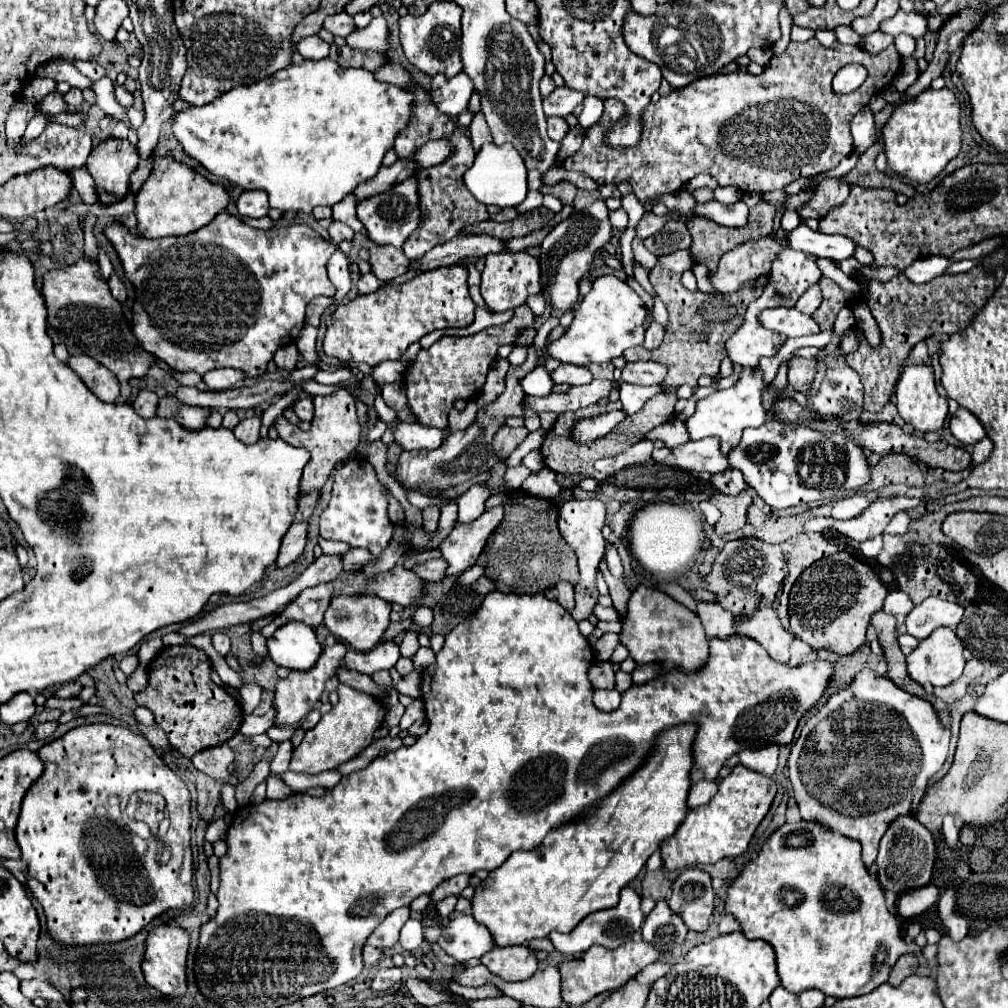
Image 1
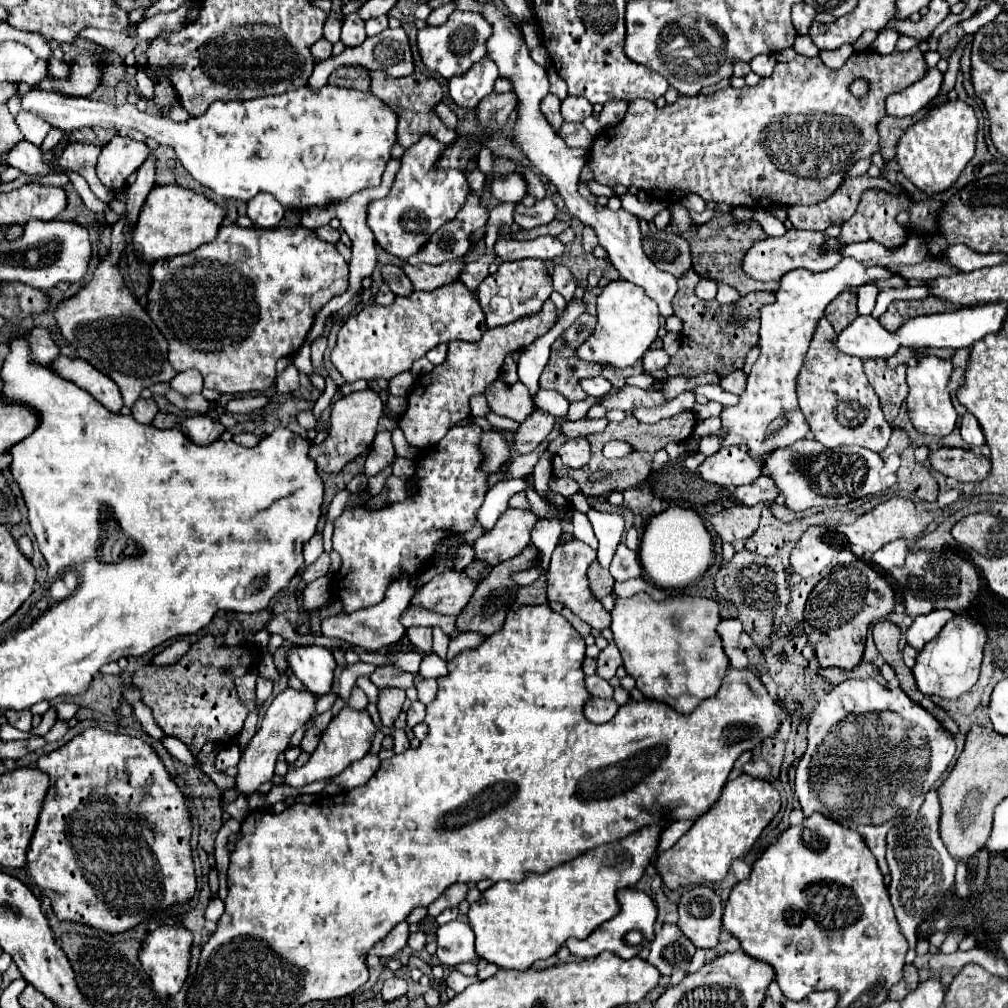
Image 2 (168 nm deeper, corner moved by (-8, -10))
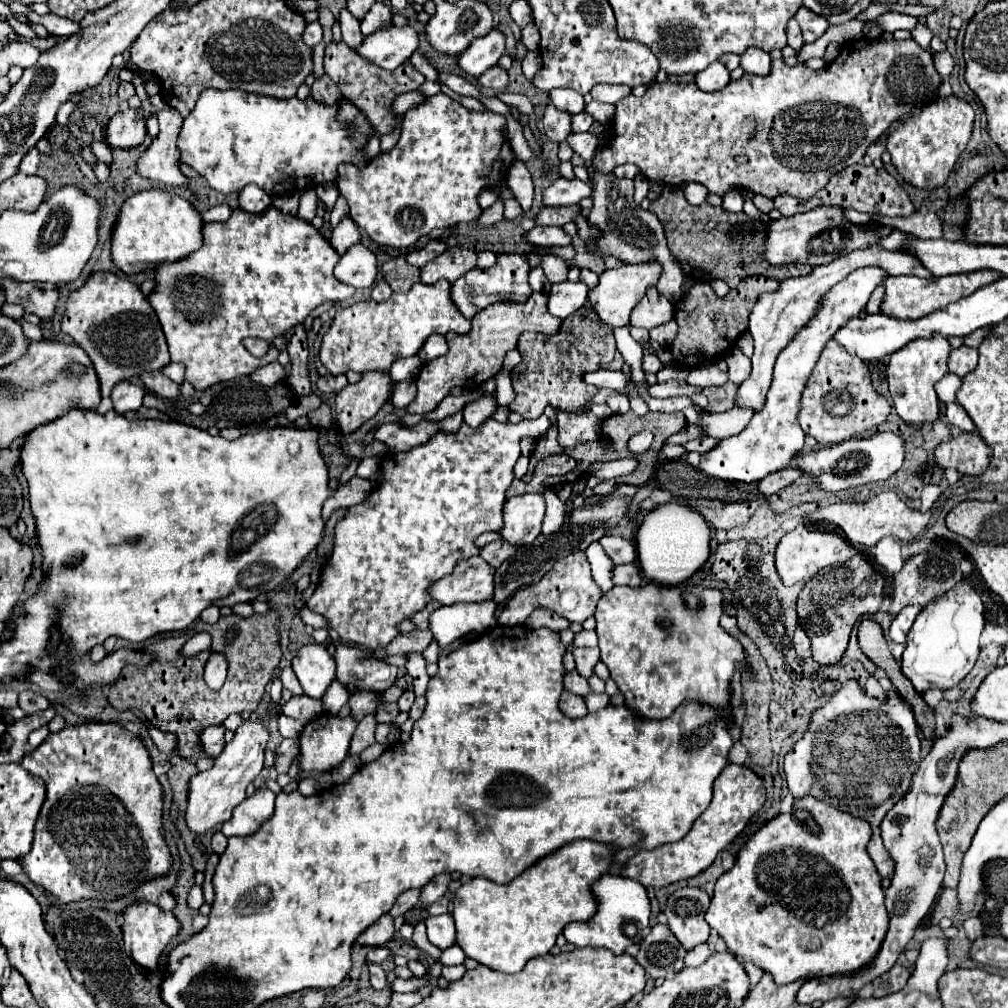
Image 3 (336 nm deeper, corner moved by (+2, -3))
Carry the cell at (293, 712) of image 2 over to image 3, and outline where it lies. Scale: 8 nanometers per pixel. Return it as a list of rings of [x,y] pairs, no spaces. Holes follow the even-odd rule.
[[[248,719],[236,729],[234,739],[214,759],[214,767],[190,779],[188,807],[186,807],[186,825],[190,831],[204,835],[206,831],[226,823],[232,817],[234,807],[238,807],[246,799],[246,787],[262,771],[266,743],[268,743],[268,719]]]

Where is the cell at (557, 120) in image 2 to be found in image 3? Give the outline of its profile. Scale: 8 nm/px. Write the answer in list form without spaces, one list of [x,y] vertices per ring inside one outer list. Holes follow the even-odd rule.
[[[552,103],[546,105],[544,119],[542,119],[542,127],[544,127],[544,133],[552,141],[556,141],[556,143],[562,143],[572,133],[570,115],[566,111],[558,111]]]

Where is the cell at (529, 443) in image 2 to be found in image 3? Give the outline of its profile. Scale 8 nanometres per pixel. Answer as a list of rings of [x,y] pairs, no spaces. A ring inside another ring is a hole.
[[[582,307],[562,321],[558,335],[522,333],[518,351],[522,355],[522,363],[510,371],[516,399],[508,407],[524,419],[536,419],[544,413],[546,405],[552,403],[562,403],[562,411],[578,411],[584,407],[598,393],[598,387],[584,383],[584,373],[598,371],[604,363],[610,363],[616,353],[616,341],[612,327],[602,323],[596,315],[592,317],[590,309]],[[524,341],[542,341],[538,345],[542,345],[544,351],[528,355],[524,351]]]

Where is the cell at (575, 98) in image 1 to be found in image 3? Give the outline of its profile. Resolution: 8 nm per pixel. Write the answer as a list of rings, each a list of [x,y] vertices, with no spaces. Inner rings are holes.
[[[554,89],[550,91],[550,101],[556,109],[566,111],[570,115],[584,111],[584,99],[574,89]]]

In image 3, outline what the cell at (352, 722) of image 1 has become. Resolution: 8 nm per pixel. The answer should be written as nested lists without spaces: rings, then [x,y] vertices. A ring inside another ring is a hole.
[[[320,715],[318,719],[314,719],[312,723],[308,723],[300,735],[300,753],[302,753],[302,771],[310,773],[310,771],[332,771],[334,767],[338,767],[346,755],[348,755],[348,747],[350,747],[350,739],[354,735],[356,729],[356,721],[352,717],[336,717],[336,715]]]

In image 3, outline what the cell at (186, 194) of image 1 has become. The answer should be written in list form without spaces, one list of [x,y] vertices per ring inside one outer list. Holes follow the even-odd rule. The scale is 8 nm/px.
[[[150,189],[124,201],[112,233],[112,261],[126,275],[188,257],[202,247],[202,217],[180,195]]]

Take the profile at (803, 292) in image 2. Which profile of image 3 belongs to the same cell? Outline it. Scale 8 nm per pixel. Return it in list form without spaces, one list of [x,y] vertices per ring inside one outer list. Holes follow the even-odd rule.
[[[870,245],[868,249],[852,251],[850,255],[842,255],[842,259],[836,259],[834,263],[814,267],[812,273],[806,275],[806,277],[784,279],[780,283],[778,291],[760,295],[754,309],[752,309],[752,313],[750,313],[750,333],[752,333],[752,339],[754,339],[754,355],[752,355],[752,373],[738,389],[738,401],[736,403],[740,407],[752,407],[754,411],[762,409],[768,387],[772,383],[774,361],[776,361],[778,353],[782,351],[782,347],[786,347],[790,343],[790,339],[798,333],[798,329],[802,325],[806,325],[808,319],[818,313],[822,297],[838,281],[846,279],[846,275],[850,275],[850,271],[854,271],[858,267],[866,267],[866,265],[884,267],[888,271],[888,275],[916,275],[916,277],[924,277],[924,279],[934,279],[934,275],[918,261],[918,257],[914,253],[910,253],[906,249],[888,251],[880,245]]]

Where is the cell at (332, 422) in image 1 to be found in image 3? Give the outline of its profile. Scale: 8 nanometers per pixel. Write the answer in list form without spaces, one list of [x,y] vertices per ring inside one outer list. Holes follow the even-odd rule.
[[[370,371],[354,385],[346,385],[336,395],[336,423],[344,435],[354,433],[390,401],[394,379],[390,373]]]

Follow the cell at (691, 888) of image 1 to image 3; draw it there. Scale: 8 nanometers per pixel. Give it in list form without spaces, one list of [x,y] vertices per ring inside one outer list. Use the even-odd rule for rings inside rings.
[[[696,887],[678,889],[668,897],[664,911],[668,917],[668,927],[686,951],[708,941],[710,925],[704,921],[708,903],[708,893]]]

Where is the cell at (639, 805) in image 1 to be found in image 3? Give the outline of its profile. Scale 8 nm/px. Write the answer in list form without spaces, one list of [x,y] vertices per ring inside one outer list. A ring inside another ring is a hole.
[[[582,839],[538,859],[526,873],[506,885],[474,877],[454,895],[452,917],[456,923],[456,945],[462,947],[466,957],[494,971],[522,971],[532,957],[546,955],[554,947],[564,925],[592,919],[598,905],[592,899],[590,885],[610,869],[610,857],[614,853],[616,847]]]

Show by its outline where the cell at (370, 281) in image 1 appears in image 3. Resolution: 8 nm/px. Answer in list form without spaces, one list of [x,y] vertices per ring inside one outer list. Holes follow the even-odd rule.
[[[378,279],[374,283],[374,287],[372,287],[370,293],[372,293],[372,299],[374,301],[388,301],[390,295],[392,295],[392,289],[390,289],[390,285],[384,279]]]

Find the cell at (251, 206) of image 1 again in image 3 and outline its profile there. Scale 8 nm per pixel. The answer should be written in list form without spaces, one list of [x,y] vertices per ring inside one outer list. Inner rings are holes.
[[[254,185],[244,187],[244,189],[240,191],[238,201],[240,201],[240,207],[242,207],[244,211],[248,211],[248,213],[262,213],[262,211],[264,211],[266,207],[270,207],[270,203],[272,203],[270,195],[266,195],[260,187],[254,187]]]

